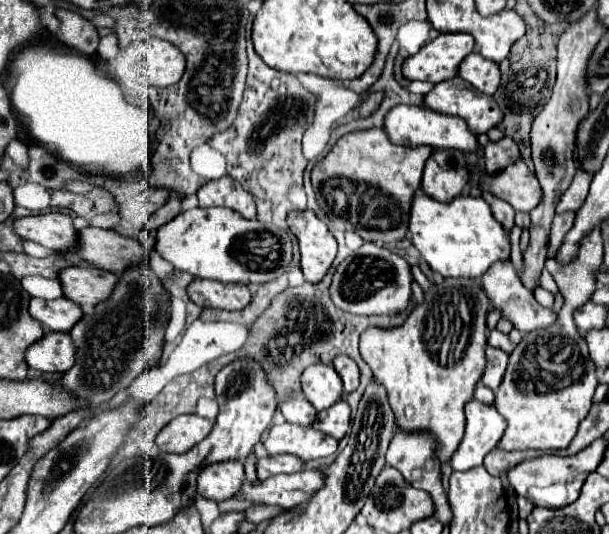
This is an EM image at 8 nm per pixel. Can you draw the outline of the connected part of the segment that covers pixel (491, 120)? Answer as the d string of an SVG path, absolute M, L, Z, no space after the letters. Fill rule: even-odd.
M459 76L455 80L435 84L433 90L425 94L425 106L441 114L463 118L473 134L483 134L495 128L503 118L493 96L475 90Z

